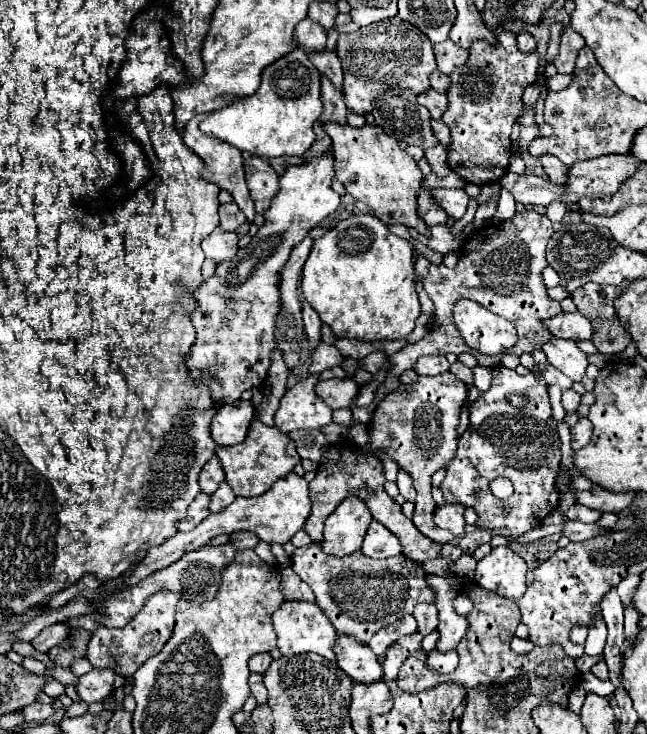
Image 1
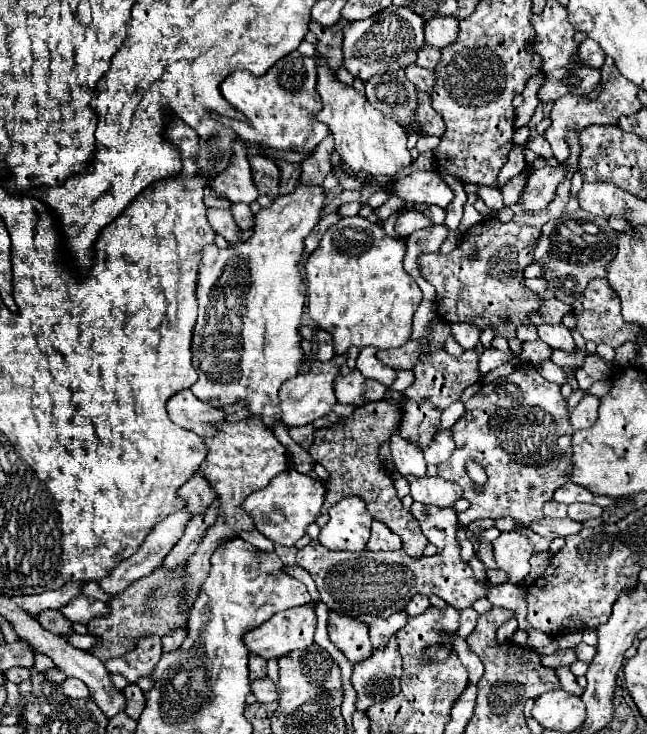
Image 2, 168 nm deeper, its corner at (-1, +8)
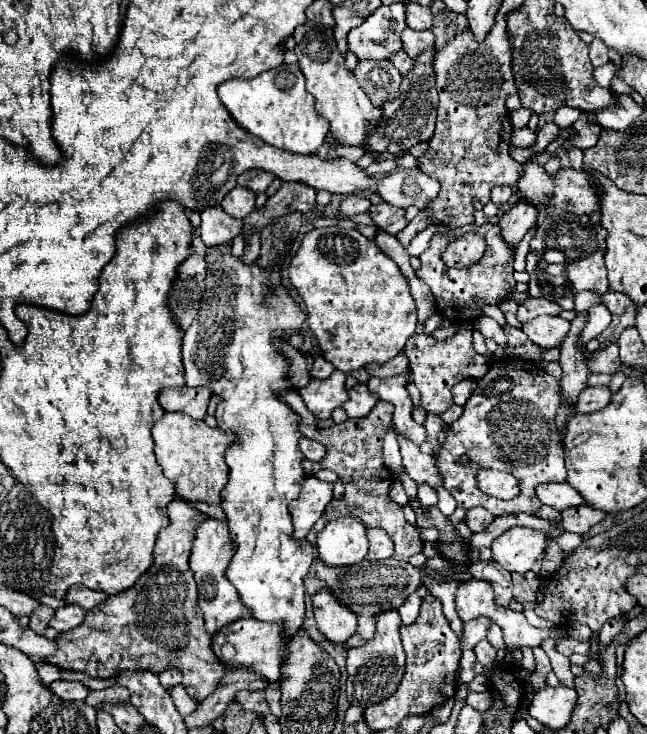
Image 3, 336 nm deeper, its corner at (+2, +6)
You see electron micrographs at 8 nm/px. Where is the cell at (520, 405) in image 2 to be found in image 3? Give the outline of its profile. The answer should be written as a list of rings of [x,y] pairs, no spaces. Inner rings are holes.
[[[522,363],[522,369],[512,369],[512,365],[490,369],[466,401],[460,419],[448,427],[446,441],[436,457],[436,467],[444,477],[444,487],[458,501],[458,507],[464,511],[470,507],[484,507],[494,517],[514,511],[534,515],[534,511],[542,507],[534,487],[542,481],[566,481],[562,435],[556,427],[556,411],[560,405],[560,383],[538,365]],[[460,455],[470,457],[468,467],[456,465]],[[482,469],[514,475],[520,483],[520,493],[514,499],[504,501],[480,491],[476,475]]]

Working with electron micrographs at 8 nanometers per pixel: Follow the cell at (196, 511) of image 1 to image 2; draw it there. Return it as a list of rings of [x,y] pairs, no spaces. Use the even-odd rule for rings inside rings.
[[[181,509],[181,511],[173,513],[173,515],[169,515],[165,521],[161,521],[157,527],[153,527],[153,531],[151,531],[151,533],[143,539],[143,543],[139,545],[139,549],[137,549],[129,559],[121,561],[109,577],[105,577],[105,579],[99,581],[101,591],[107,593],[107,595],[119,595],[119,593],[123,593],[133,581],[137,581],[137,579],[147,577],[149,573],[153,573],[153,569],[163,561],[163,557],[165,557],[165,555],[173,549],[173,545],[181,539],[187,523],[189,523],[189,513],[185,513],[185,511]]]

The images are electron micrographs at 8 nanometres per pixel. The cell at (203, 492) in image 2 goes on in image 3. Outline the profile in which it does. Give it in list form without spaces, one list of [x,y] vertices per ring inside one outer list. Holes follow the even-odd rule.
[[[174,499],[174,503],[168,505],[168,517],[170,525],[160,531],[156,549],[154,549],[154,563],[152,567],[132,585],[130,589],[106,599],[98,607],[90,609],[86,613],[86,619],[82,625],[64,631],[62,637],[58,637],[58,651],[52,657],[46,657],[50,665],[56,665],[60,669],[72,669],[72,671],[82,671],[88,673],[90,677],[116,677],[120,669],[150,669],[160,673],[166,667],[178,667],[182,671],[182,685],[186,687],[188,695],[194,697],[196,701],[206,699],[220,683],[224,675],[224,667],[220,661],[214,657],[210,649],[210,637],[204,631],[204,619],[202,611],[198,611],[198,591],[196,591],[196,581],[194,573],[188,567],[192,543],[196,537],[196,529],[200,523],[206,519],[204,513],[200,513],[196,507],[192,507],[184,499]]]

